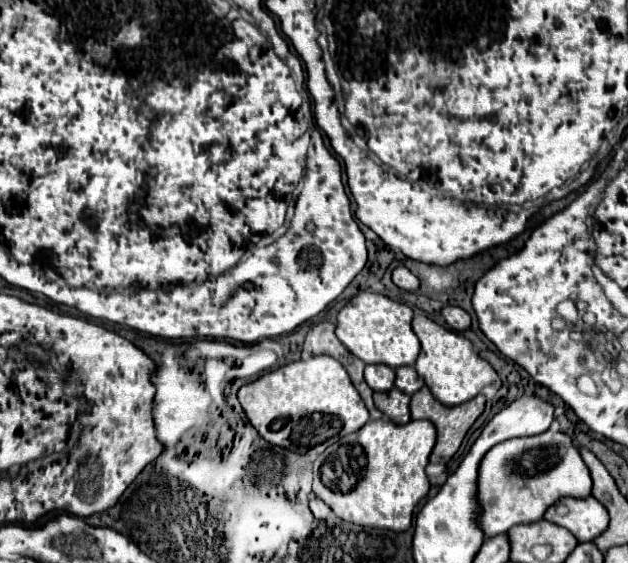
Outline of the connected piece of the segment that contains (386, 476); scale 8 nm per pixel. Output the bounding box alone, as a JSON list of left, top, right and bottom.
[315,417,435,531]

